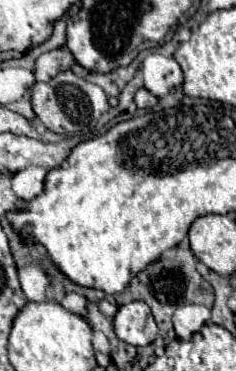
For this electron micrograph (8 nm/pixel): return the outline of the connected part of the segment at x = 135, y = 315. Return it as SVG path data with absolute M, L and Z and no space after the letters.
M131 301L119 307L113 319L115 335L129 345L149 345L157 337L157 325L147 303Z

